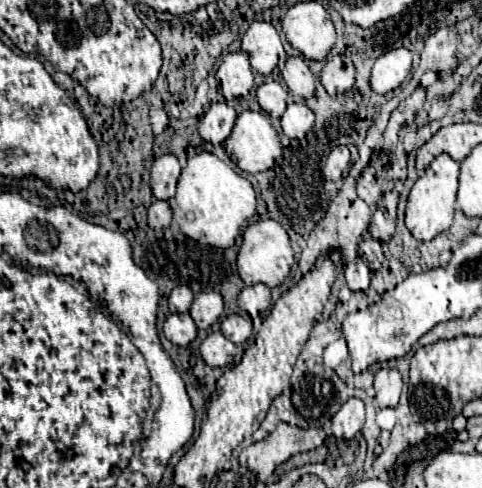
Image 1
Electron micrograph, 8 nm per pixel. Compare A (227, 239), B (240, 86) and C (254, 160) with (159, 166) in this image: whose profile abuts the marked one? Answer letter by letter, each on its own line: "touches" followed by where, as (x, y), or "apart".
A: touches (178, 177)
B: apart
C: apart

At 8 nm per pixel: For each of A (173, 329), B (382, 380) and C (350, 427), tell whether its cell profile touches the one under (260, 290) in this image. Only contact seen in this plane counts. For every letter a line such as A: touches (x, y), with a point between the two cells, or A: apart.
A: apart
B: apart
C: apart

